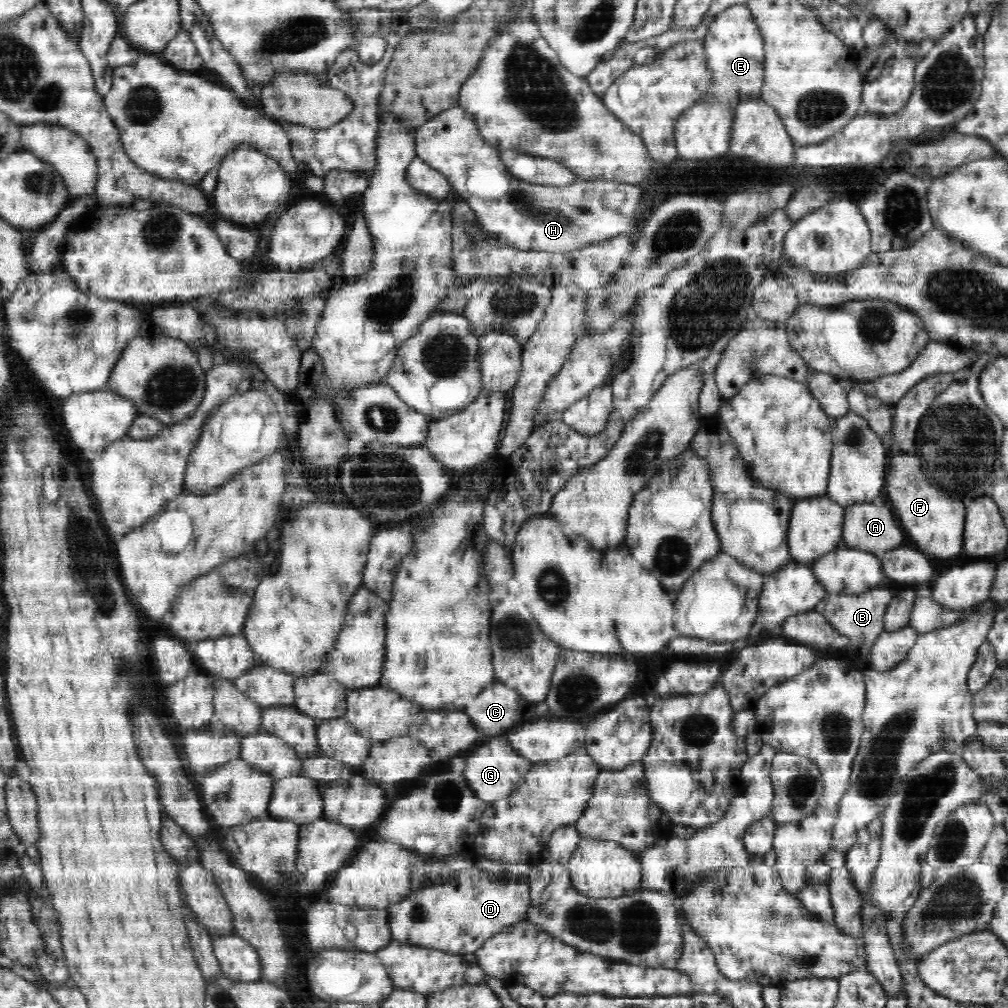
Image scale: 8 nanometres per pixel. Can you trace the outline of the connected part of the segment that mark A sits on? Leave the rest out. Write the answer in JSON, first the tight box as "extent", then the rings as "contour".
{"extent":[842,494,905,554],"contour":[[[882,494],[872,502],[862,502],[845,507],[842,546],[862,549],[864,552],[882,554],[900,546],[904,542],[905,531],[894,516],[886,497]]]}

